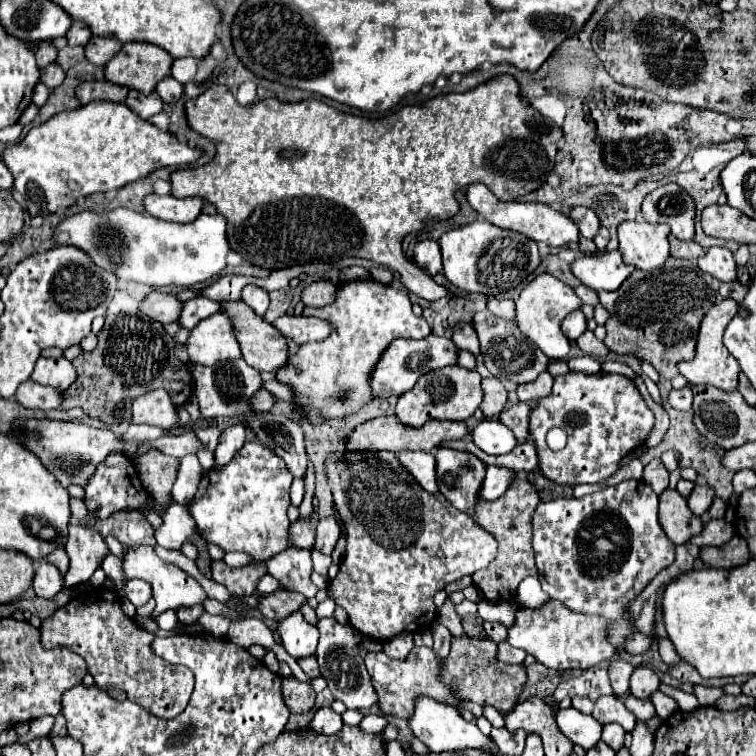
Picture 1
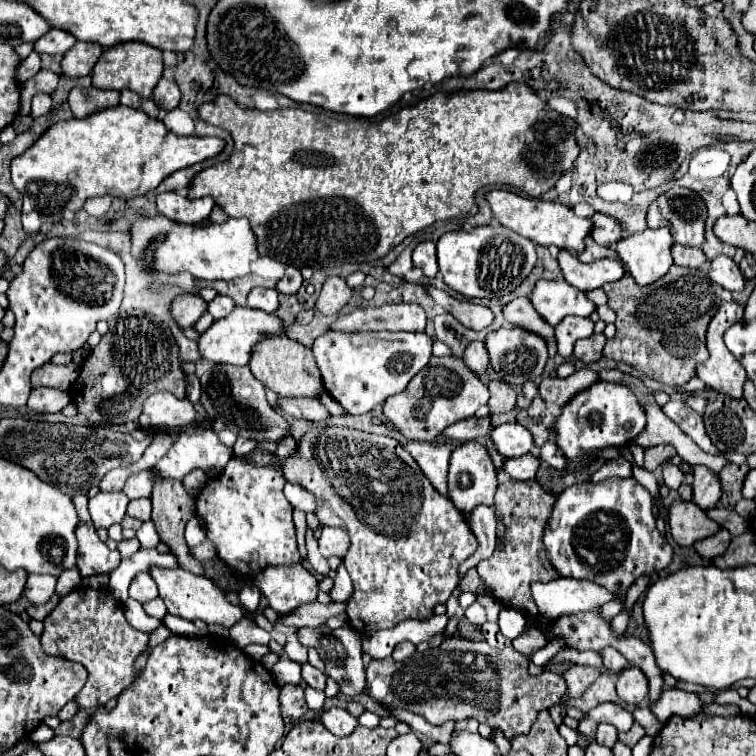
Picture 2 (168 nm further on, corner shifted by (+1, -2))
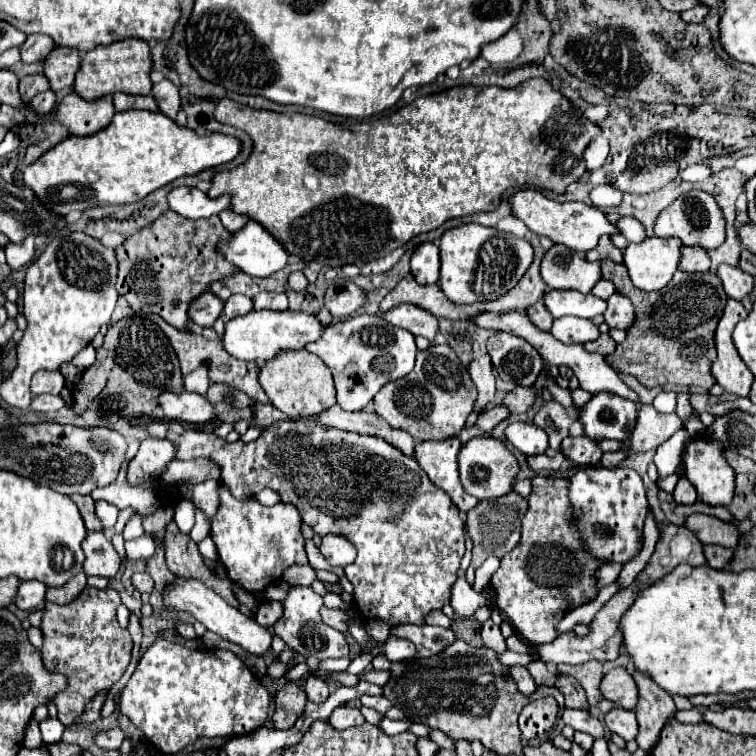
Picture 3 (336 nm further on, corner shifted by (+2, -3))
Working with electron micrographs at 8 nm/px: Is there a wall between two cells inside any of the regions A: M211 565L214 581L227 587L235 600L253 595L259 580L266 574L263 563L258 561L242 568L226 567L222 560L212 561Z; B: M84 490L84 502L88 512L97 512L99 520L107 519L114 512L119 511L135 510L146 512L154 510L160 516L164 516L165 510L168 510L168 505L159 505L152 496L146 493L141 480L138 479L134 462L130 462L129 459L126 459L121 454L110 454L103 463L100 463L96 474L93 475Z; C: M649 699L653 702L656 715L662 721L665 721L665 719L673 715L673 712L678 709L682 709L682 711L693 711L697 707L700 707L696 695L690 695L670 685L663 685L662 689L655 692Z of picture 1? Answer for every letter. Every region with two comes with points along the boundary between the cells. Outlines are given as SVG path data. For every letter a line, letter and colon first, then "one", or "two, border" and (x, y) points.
A: one
B: one
C: two, border (662, 688), (676, 702), (678, 708)

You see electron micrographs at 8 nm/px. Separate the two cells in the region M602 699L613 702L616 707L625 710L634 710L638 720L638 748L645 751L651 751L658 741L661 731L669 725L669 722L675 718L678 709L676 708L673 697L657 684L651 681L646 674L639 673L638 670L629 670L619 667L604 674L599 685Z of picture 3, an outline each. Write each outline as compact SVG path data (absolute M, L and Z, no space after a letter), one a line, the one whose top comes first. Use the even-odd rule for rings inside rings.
M619 667L604 674L599 691L602 699L613 702L618 708L634 710L637 707L637 686L629 668Z
M632 670L631 676L635 680L638 691L638 702L635 715L638 720L638 748L651 751L658 741L661 731L675 718L678 709L673 697L646 674Z

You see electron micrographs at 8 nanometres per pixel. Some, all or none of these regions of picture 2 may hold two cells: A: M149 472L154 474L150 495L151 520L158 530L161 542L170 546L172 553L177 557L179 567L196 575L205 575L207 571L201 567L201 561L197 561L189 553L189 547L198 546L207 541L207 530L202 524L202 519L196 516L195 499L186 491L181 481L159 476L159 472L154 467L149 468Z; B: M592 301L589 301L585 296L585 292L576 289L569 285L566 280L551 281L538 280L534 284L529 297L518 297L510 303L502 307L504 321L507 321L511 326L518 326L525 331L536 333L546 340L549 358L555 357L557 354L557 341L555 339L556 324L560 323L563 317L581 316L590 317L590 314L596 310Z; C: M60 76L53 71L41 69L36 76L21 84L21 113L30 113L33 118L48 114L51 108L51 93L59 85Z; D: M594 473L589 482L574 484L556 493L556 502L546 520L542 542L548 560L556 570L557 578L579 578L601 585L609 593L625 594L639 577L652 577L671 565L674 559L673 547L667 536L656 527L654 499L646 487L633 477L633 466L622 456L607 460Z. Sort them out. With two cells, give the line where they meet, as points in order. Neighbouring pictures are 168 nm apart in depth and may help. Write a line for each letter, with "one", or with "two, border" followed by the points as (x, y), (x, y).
A: two, border (195, 516), (185, 525), (183, 530), (185, 542), (189, 546)
B: two, border (529, 297), (533, 308), (554, 328)
C: two, border (50, 94), (41, 91), (37, 92), (30, 99), (30, 112)
D: two, border (632, 477), (613, 477), (601, 482), (588, 482)

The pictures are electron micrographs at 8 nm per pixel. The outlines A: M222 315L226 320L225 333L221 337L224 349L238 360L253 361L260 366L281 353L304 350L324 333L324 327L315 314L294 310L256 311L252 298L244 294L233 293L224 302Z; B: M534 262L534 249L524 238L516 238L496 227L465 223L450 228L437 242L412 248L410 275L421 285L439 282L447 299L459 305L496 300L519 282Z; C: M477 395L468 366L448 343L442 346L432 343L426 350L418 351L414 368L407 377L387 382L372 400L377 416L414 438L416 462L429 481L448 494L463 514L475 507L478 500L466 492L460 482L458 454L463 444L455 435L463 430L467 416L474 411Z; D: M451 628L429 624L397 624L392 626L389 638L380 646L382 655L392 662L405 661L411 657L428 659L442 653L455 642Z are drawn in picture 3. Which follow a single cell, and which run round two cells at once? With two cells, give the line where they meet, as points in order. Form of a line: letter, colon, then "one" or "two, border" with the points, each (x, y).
A: two, border (253, 309), (243, 315), (236, 315), (226, 320)
B: two, border (437, 242), (439, 250), (438, 281)
C: two, border (454, 437), (435, 441), (416, 443)
D: two, border (390, 635), (393, 634), (408, 639), (415, 646), (416, 656)

